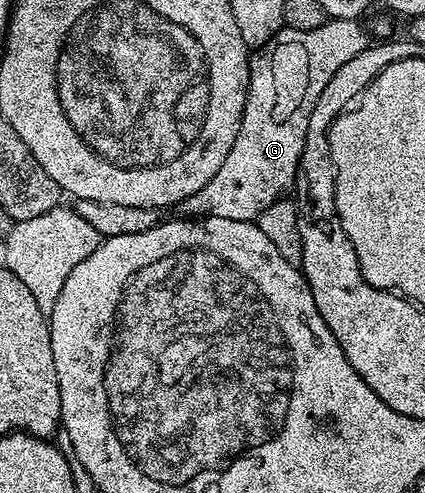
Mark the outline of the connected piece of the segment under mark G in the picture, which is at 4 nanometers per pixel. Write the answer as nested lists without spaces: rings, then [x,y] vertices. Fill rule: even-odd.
[[[332,18],[321,28],[297,32],[286,28],[277,31],[251,58],[251,83],[237,140],[217,176],[193,196],[181,203],[184,215],[221,220],[255,222],[269,204],[279,201],[295,185],[295,173],[305,148],[309,116],[325,92],[325,84],[353,56],[368,49],[369,34],[362,21]]]

